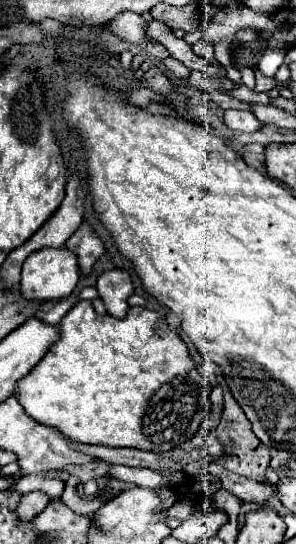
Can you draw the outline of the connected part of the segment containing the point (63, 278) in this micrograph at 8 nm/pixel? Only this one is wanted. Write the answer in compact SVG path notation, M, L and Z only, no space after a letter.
M47 248L31 254L21 272L21 282L19 282L19 292L25 300L37 300L37 302L57 302L61 298L67 298L79 280L79 266L75 262L75 254L69 254L67 248Z

